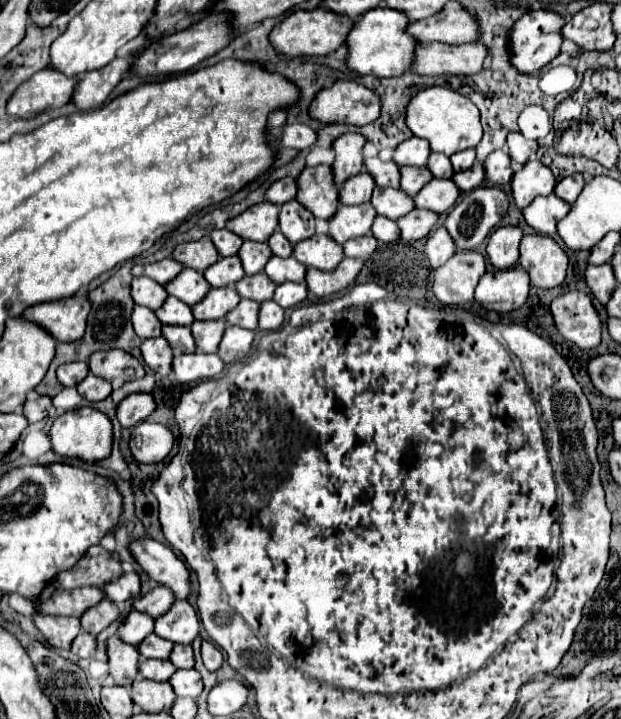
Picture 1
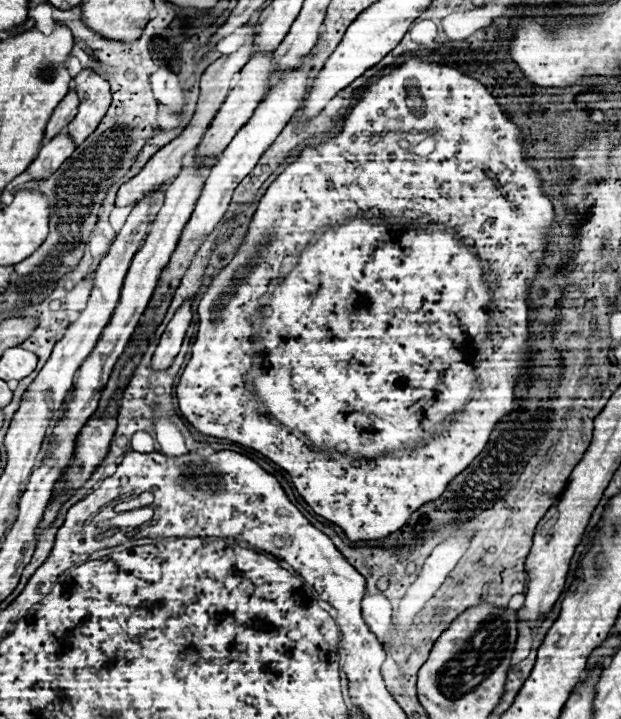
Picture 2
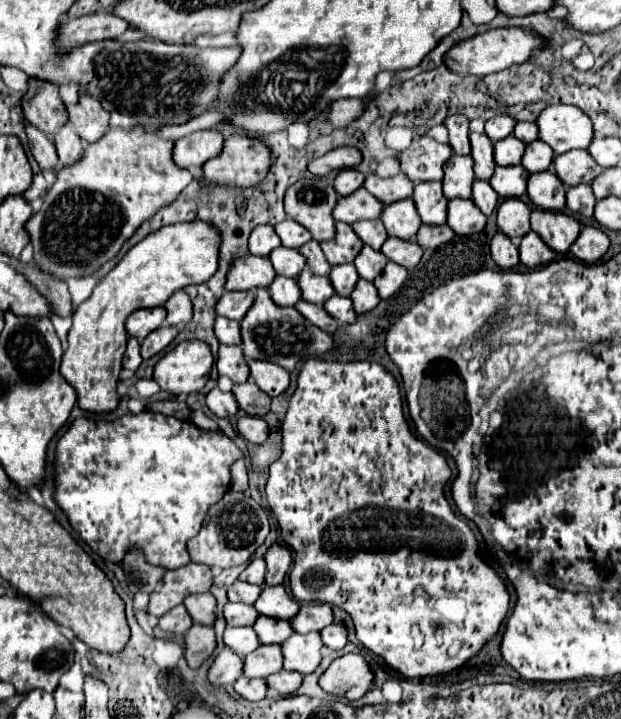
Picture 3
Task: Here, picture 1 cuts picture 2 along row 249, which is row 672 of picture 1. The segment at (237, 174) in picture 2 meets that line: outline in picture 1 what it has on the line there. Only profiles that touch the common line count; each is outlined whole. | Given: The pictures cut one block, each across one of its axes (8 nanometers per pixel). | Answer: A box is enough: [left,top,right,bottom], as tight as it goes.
[168,670,202,698]

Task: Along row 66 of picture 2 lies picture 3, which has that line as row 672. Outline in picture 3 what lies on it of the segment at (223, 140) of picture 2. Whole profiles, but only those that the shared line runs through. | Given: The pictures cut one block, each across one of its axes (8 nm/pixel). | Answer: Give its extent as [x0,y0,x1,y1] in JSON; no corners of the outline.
[244,646,282,678]

